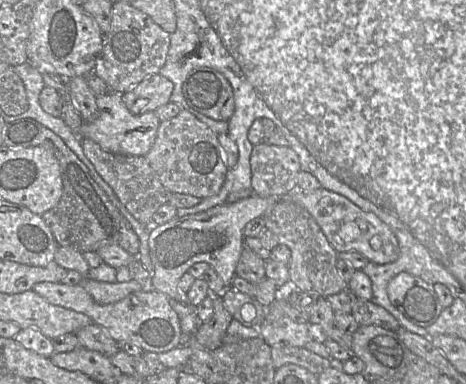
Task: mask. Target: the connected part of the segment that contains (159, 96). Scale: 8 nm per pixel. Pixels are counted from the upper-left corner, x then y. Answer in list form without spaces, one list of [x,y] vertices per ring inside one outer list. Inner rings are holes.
[[[157,73],[148,76],[121,96],[131,113],[141,115],[149,111],[155,111],[170,102],[173,89],[173,82]]]

